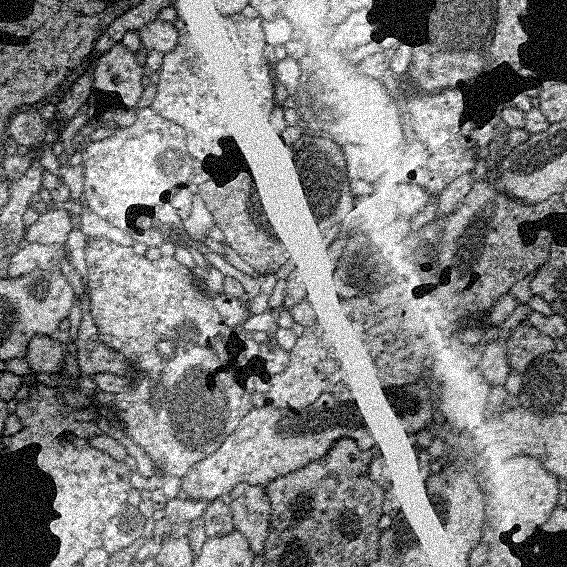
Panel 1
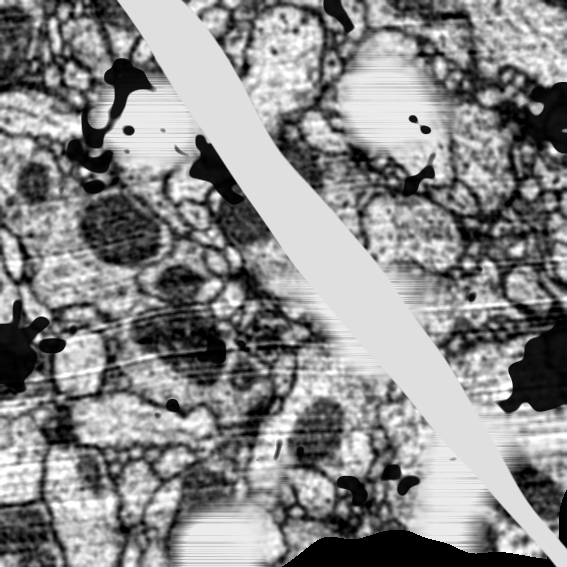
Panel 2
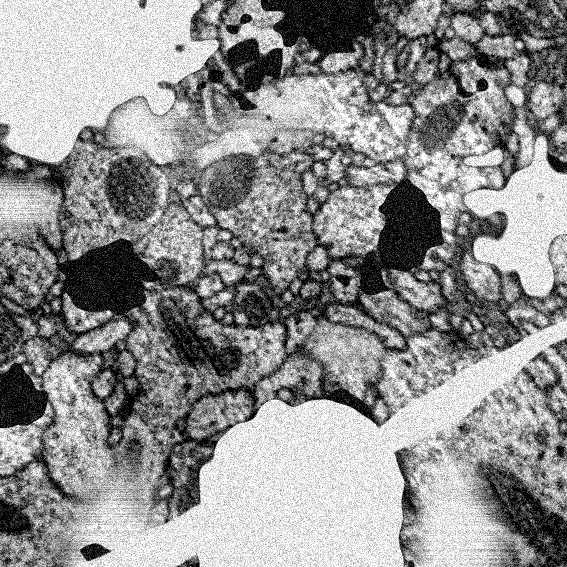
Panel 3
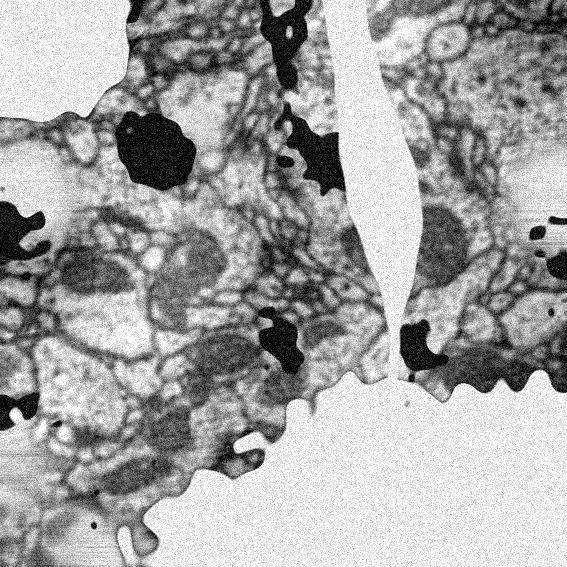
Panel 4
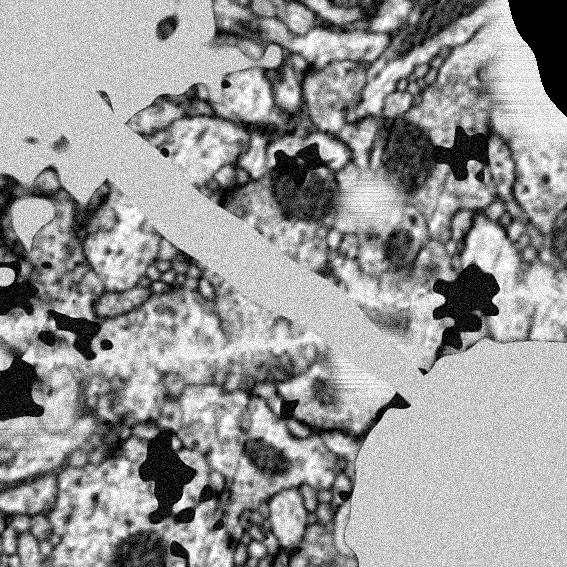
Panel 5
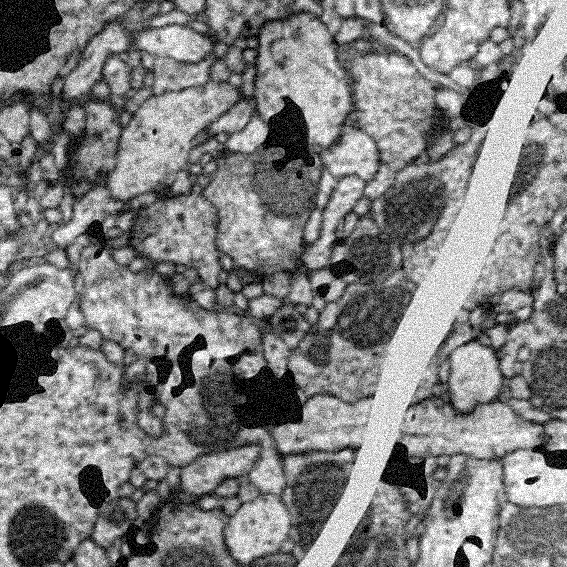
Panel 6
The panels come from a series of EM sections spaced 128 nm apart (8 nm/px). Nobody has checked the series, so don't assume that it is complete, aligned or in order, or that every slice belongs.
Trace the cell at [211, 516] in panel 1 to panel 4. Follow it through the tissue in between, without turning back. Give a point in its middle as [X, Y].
[501, 301]

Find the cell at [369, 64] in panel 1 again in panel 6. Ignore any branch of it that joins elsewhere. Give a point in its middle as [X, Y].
[349, 31]

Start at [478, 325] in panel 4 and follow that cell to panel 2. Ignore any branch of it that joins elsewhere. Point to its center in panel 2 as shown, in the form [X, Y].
[335, 391]

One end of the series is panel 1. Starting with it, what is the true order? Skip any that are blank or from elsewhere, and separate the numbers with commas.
1, 4, 6, 2, 5, 3

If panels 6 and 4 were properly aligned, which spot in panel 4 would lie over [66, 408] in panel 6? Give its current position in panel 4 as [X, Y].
[493, 99]

